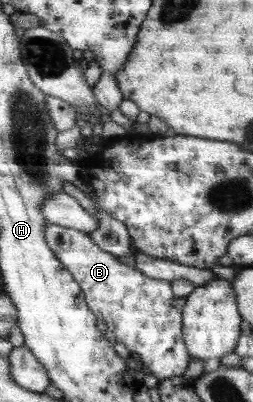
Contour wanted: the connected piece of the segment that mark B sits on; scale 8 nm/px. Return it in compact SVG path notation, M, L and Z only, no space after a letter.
M48 222L47 240L63 266L74 273L90 309L106 323L122 351L137 354L158 381L187 372L191 357L183 330L184 314L173 306L176 296L171 281L151 278L125 258L101 250L87 232Z

